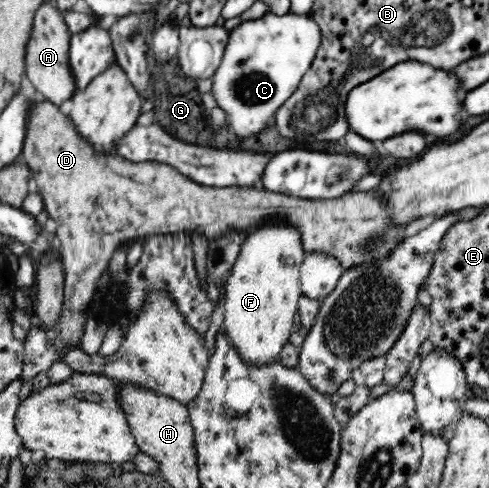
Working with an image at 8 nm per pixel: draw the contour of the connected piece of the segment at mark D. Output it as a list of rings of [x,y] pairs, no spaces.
[[[45,101],[36,104],[29,117],[24,149],[20,160],[30,168],[34,180],[37,182],[39,195],[43,198],[45,209],[51,222],[56,224],[55,234],[60,244],[60,260],[64,268],[64,308],[60,314],[58,332],[54,341],[65,349],[78,347],[84,332],[84,320],[92,304],[96,283],[114,252],[119,247],[128,248],[132,241],[145,238],[148,235],[176,233],[182,231],[200,232],[209,240],[216,240],[228,230],[239,230],[242,235],[252,232],[258,224],[264,222],[268,215],[284,215],[292,222],[302,236],[303,249],[306,252],[322,252],[337,258],[344,269],[368,266],[368,264],[382,264],[392,252],[406,240],[405,231],[408,224],[393,224],[390,209],[386,205],[384,191],[354,191],[335,199],[308,200],[295,196],[288,196],[255,188],[216,188],[204,186],[192,181],[187,176],[166,164],[156,160],[132,163],[118,154],[108,157],[98,157],[96,151],[86,144],[68,117],[61,114],[58,107]]]

